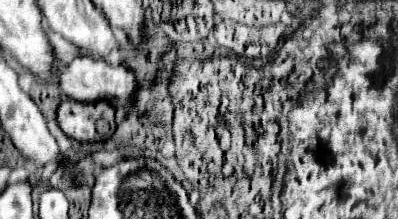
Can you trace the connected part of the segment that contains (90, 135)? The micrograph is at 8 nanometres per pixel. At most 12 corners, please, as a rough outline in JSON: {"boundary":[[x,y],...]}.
{"boundary":[[66,99],[60,129],[76,141],[100,141],[116,129],[110,103]]}

